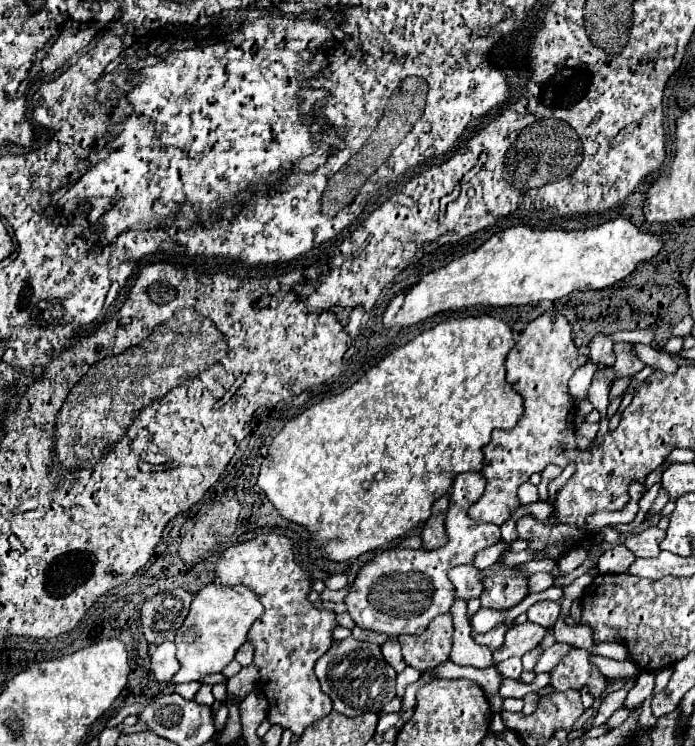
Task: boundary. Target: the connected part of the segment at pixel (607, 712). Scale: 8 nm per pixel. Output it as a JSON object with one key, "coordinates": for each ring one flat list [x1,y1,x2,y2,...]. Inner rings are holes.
{"coordinates":[[636,677,630,679,625,687,621,688,618,691,614,691,607,696,603,697,604,700,601,701,600,707,597,711,597,714,593,718,592,726,597,727,607,722,611,715,620,709,627,697,630,689,635,685]]}

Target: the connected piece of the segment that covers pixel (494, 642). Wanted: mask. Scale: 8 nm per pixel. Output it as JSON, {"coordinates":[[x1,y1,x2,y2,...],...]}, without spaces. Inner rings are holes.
{"coordinates":[[513,622,499,624,499,626,495,626,493,630,489,630,487,634,475,636,475,642,477,642,477,644,485,644,485,646,489,646,491,650,497,650,499,644,503,644,503,636,505,636,505,632,507,632,511,626,513,626]]}

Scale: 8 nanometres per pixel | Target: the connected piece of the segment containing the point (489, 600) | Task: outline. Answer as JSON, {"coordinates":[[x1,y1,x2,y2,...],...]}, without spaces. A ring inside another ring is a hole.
{"coordinates":[[495,562,481,572,483,592,481,606,493,610,509,610,527,596,527,574,517,574,517,568]]}

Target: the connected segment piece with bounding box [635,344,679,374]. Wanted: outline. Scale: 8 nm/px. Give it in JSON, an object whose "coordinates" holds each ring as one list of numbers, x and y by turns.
{"coordinates":[[635,344,635,350,639,352,639,356,641,356,641,360,643,360,645,364,649,364,649,366,653,366,653,368,665,372,665,374,673,374,673,372,677,372,677,368,679,368,677,362,675,362,669,354,659,352,659,350,651,348,651,346]]}

